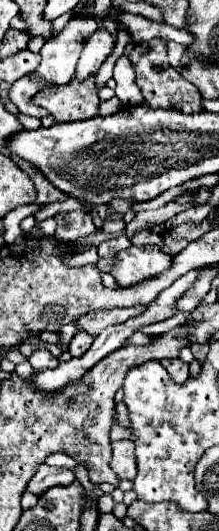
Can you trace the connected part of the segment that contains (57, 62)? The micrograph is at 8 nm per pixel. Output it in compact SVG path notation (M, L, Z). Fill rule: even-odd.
M74 16L54 40L48 40L42 46L42 62L34 76L48 86L68 84L74 76L80 50L84 48L82 36L86 36L86 22L80 22L80 16Z

